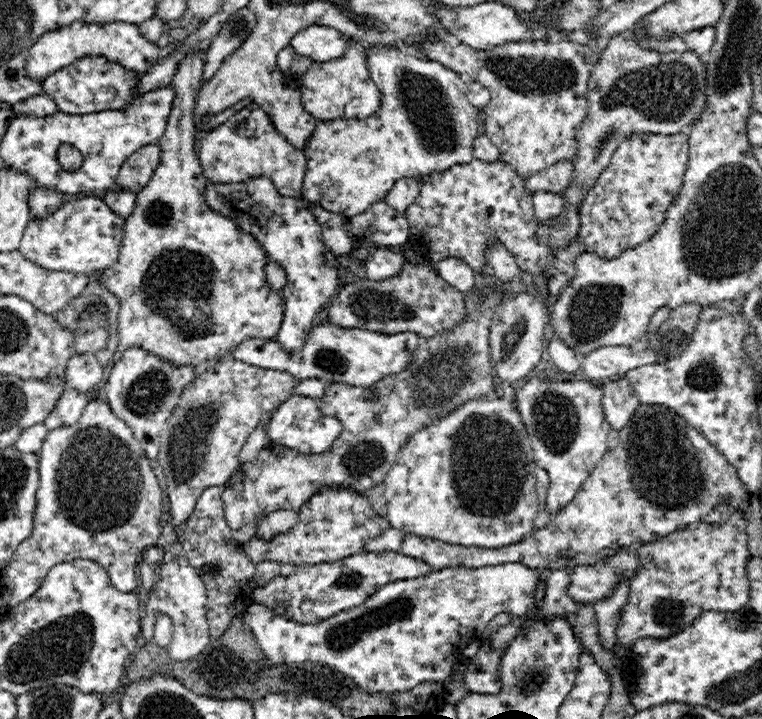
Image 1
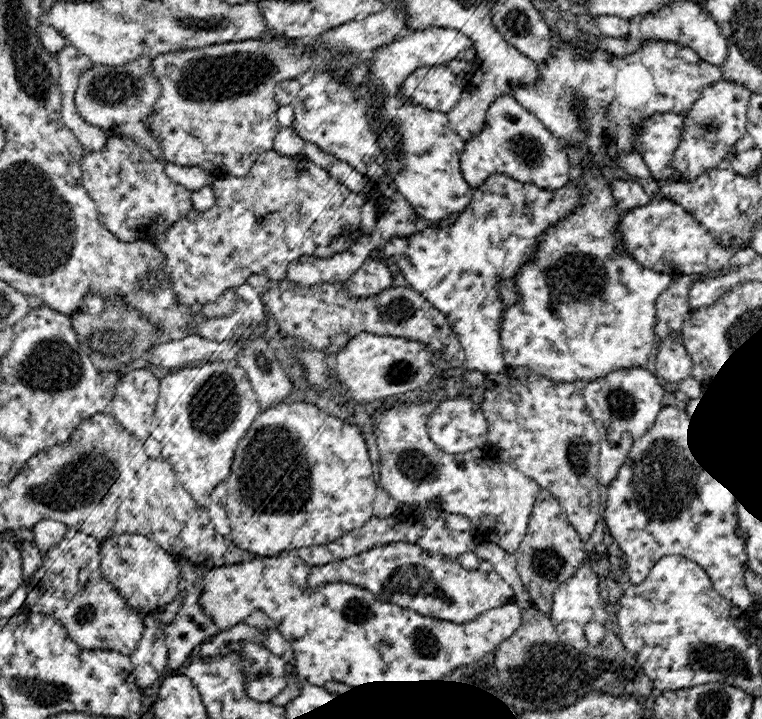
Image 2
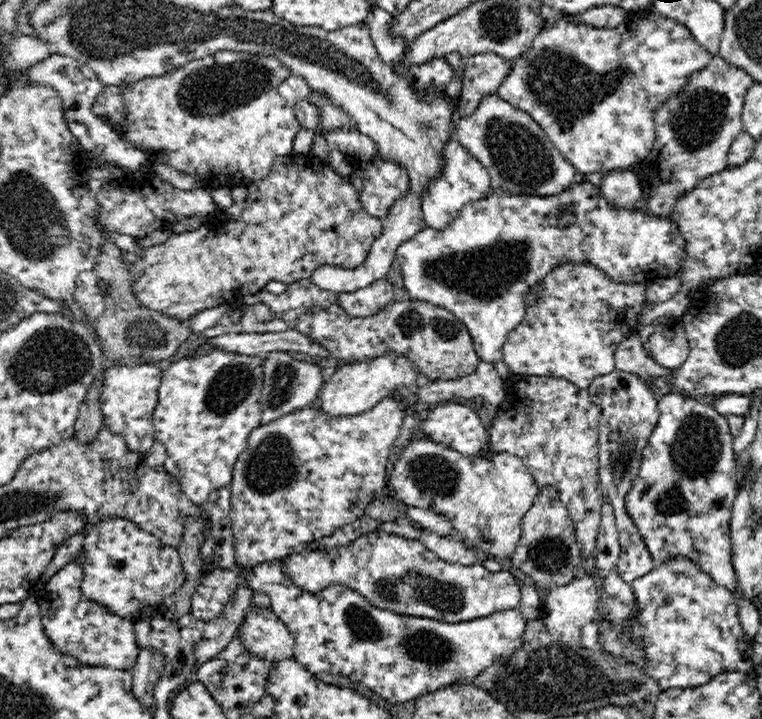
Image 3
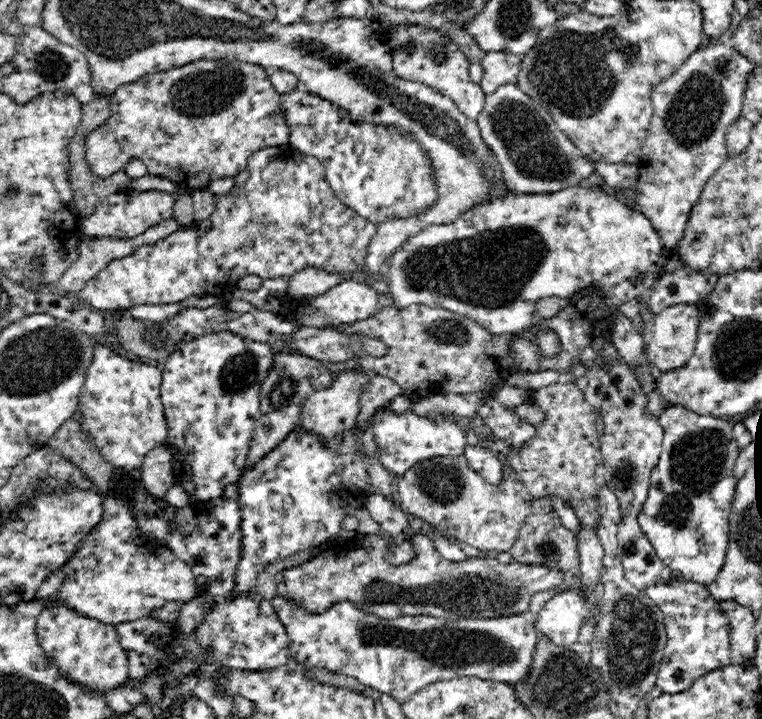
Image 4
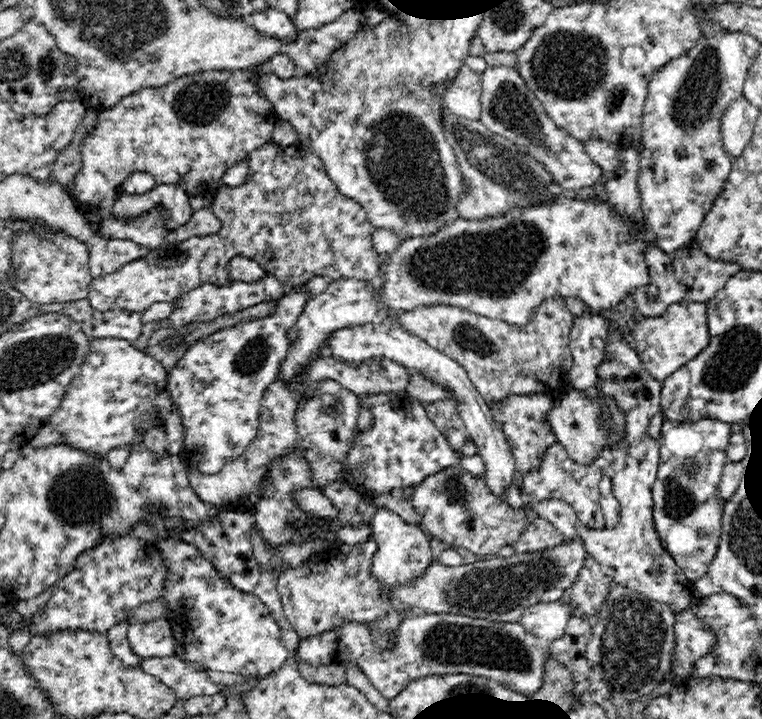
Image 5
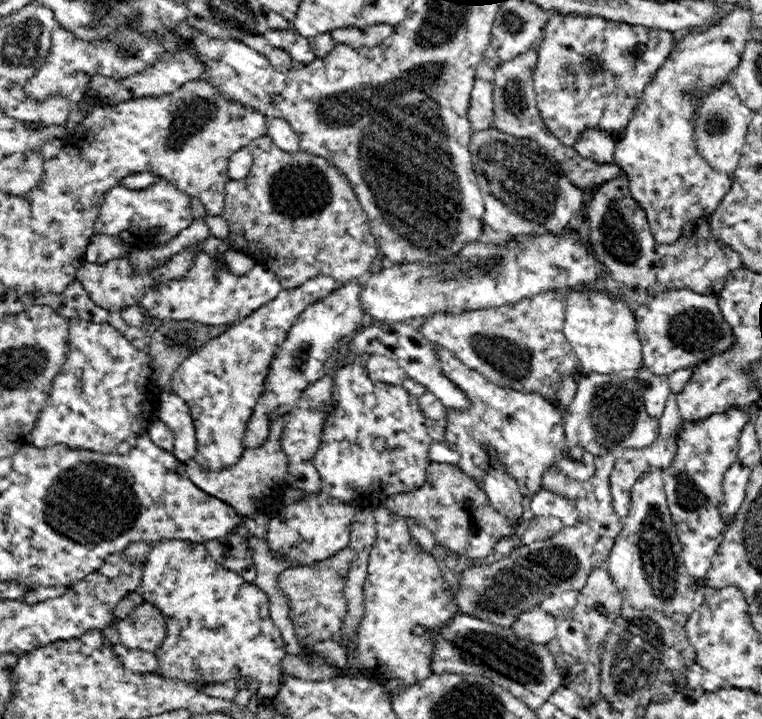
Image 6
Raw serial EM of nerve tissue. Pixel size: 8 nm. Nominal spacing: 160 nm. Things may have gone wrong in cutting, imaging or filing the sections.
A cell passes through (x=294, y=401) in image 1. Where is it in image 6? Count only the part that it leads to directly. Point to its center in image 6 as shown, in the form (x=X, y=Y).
(x=375, y=443)

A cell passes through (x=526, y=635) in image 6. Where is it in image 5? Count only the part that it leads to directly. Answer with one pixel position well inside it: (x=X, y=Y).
(x=547, y=619)

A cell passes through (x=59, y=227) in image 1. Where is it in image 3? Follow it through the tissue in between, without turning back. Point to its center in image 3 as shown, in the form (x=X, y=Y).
(x=478, y=270)

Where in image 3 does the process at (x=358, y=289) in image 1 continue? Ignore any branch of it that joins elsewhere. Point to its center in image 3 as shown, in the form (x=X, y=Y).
(x=438, y=343)

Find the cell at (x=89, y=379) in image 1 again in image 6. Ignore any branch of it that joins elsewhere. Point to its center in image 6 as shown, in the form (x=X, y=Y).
(x=679, y=329)

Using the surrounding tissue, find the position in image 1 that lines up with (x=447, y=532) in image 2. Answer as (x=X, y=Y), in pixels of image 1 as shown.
(x=314, y=532)

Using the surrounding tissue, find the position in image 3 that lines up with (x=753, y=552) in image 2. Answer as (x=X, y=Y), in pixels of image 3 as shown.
(x=754, y=543)

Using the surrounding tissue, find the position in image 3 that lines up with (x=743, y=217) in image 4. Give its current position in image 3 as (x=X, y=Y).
(x=738, y=223)

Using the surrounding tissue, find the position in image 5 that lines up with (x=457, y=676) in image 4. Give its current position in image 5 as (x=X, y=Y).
(x=449, y=673)

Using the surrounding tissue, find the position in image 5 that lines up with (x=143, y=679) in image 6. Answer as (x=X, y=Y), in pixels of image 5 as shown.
(x=141, y=686)

